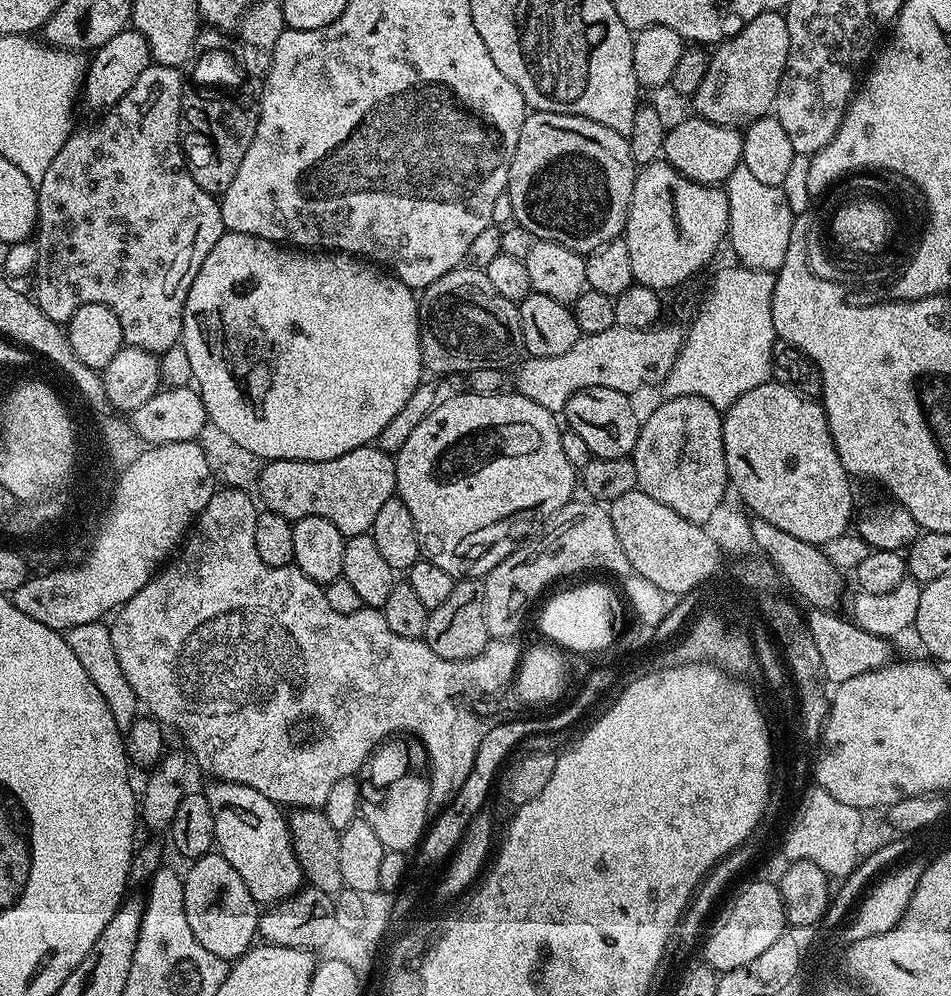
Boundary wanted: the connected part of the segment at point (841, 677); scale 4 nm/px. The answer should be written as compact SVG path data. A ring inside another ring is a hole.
M812 610L807 613L808 629L818 645L818 655L822 658L820 669L824 672L825 681L835 686L842 682L850 682L850 678L858 678L858 674L876 672L879 668L893 663L892 648L887 639L875 636L862 630L851 619L843 620L832 610Z

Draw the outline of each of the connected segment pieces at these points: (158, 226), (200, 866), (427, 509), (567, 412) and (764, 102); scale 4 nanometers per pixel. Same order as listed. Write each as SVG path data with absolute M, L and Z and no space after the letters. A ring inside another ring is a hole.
M149 66L146 71L126 90L126 94L118 101L115 108L107 109L104 116L97 124L88 124L85 128L77 127L68 140L58 150L54 162L46 170L42 182L36 190L38 198L38 218L36 223L38 231L34 236L36 244L36 292L34 299L36 304L55 324L67 325L70 317L84 304L101 304L110 310L118 318L122 326L125 345L133 348L141 348L147 352L163 354L172 347L180 344L182 334L182 322L184 321L184 307L186 306L186 294L190 294L190 286L194 282L194 274L206 262L206 254L214 250L214 242L225 234L225 226L220 213L220 201L211 196L198 182L194 182L192 173L186 167L184 149L180 143L180 100L184 96L186 87L185 77L180 68L162 68Z
M218 854L202 856L195 861L193 868L196 869L186 876L186 903L190 930L194 930L194 938L198 938L198 942L202 942L202 946L206 946L206 950L210 950L210 954L218 954L218 958L235 962L249 948L253 947L254 941L257 939L261 909L258 907L256 899L250 894L250 890L246 890L246 882L242 882L242 878L238 878L238 870L234 870L234 866L230 866L230 862L226 862L226 858L222 858Z
M464 390L422 418L422 423L394 453L394 459L396 496L410 510L410 518L414 518L423 559L442 566L446 574L456 578L456 548L466 534L479 537L479 532L486 528L514 518L514 510L518 508L552 502L554 510L554 506L561 507L573 499L572 487L577 487L578 472L562 451L562 428L556 425L556 420L538 402L530 402L530 398L515 390L490 394Z
M587 388L578 390L566 402L562 416L568 419L567 427L586 446L590 446L592 455L595 458L622 458L631 457L635 450L635 443L641 428L641 417L636 417L636 412L632 409L632 404L627 395L618 390L606 390L605 388Z
M780 12L758 14L737 36L729 36L711 53L706 78L702 78L702 86L698 86L690 100L696 107L695 115L729 126L740 126L769 115L776 102L786 54L790 54L790 30L786 30L783 15Z

